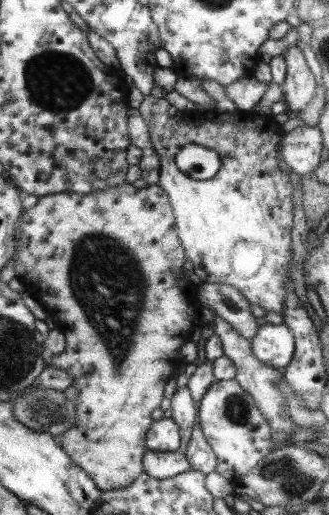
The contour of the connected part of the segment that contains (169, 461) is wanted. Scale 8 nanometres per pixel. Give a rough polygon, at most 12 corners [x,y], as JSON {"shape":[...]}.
{"shape":[[147,449],[143,471],[170,479],[193,469],[180,453]]}

